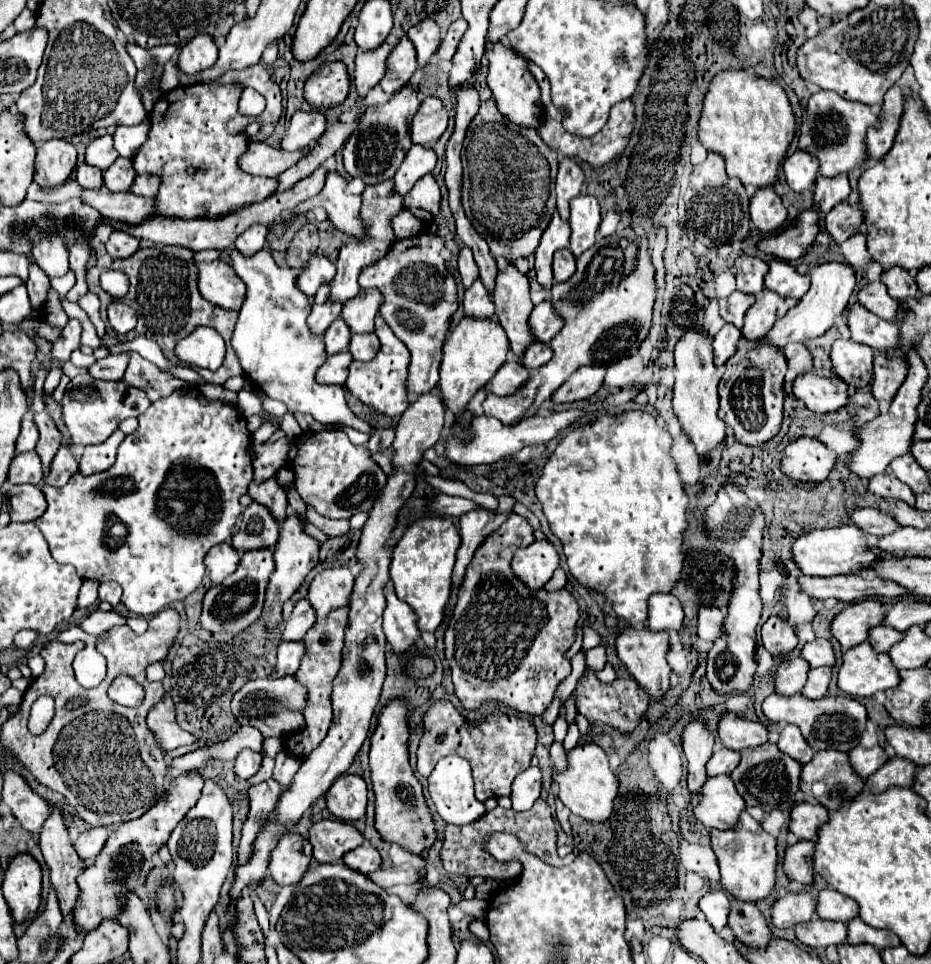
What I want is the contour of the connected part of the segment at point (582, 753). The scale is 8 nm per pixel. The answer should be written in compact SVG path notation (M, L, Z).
M581 742L573 750L565 752L567 768L563 772L551 772L553 784L559 788L557 798L575 814L591 822L603 822L613 810L613 798L617 796L617 778L609 768L605 752L595 742Z

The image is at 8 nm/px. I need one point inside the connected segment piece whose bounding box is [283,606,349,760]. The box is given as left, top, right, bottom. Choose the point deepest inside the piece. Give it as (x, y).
(323, 644)

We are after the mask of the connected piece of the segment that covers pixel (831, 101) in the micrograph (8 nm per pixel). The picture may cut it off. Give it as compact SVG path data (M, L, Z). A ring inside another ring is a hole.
M835 92L811 94L805 120L801 124L799 148L809 150L819 160L821 176L837 176L849 172L865 160L865 132L869 126L877 126L877 110L863 102L851 102Z

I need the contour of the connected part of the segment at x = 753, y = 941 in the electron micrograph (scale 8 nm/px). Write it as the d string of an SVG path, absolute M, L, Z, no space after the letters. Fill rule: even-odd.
M733 902L731 904L729 928L735 934L737 942L741 942L745 946L763 948L763 946L767 946L769 938L773 938L763 914L751 902Z

